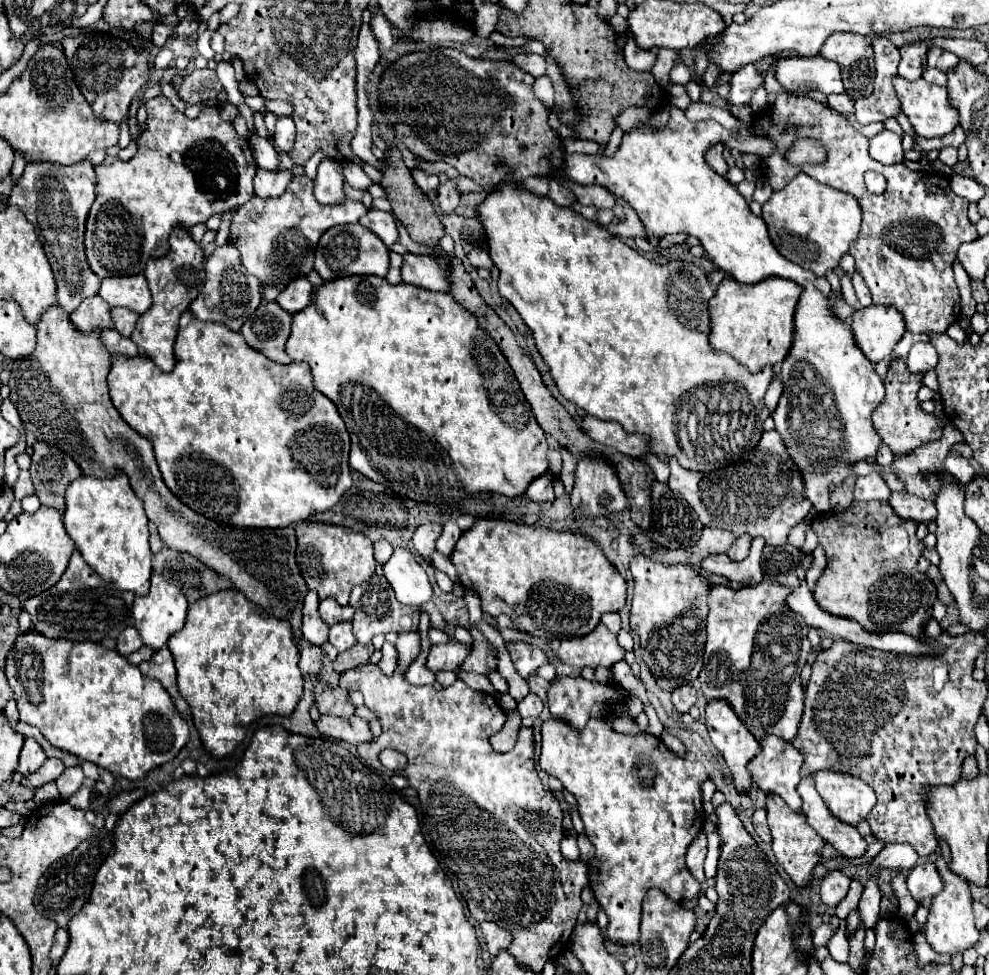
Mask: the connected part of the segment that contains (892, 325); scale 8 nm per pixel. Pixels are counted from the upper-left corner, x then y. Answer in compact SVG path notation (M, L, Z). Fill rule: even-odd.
M864 307L852 315L852 333L862 353L876 365L890 357L894 345L902 339L906 327L894 307Z

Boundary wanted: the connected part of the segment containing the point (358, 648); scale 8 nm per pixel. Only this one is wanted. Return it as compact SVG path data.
M356 643L354 647L346 649L344 653L340 653L340 655L336 657L336 661L334 661L334 671L342 673L342 671L348 671L348 669L360 665L360 663L366 663L366 661L370 659L370 653L372 653L372 649L370 649L368 645Z

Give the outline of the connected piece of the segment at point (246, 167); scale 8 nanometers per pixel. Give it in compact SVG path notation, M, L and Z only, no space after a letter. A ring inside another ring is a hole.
M154 97L154 99L148 99L146 101L146 109L148 109L148 127L146 131L142 131L140 139L138 139L138 153L128 159L128 161L120 161L118 157L106 157L98 167L96 167L96 199L90 207L90 213L88 213L88 219L86 219L86 237L84 237L84 247L86 247L86 259L92 267L92 271L100 277L100 279L106 279L106 277L124 277L124 275L136 275L136 273L142 273L144 267L146 267L146 261L152 259L152 257L162 257L166 255L168 251L168 235L172 231L172 227L176 225L184 225L184 227L192 227L200 221L208 221L208 217L212 213L224 213L228 209L236 209L240 205L244 205L248 199L254 197L254 187L252 187L252 179L254 179L254 173L256 173L256 161L252 157L252 151L250 151L250 145L246 139L240 139L238 133L234 131L232 123L230 121L222 121L220 119L220 109L218 107L204 107L200 111L198 117L194 119L188 119L182 111L174 109L174 105L164 97Z

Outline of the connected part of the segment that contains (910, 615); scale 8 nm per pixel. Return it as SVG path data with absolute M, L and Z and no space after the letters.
M852 501L852 505L840 513L824 513L814 517L812 527L818 533L818 541L826 551L828 565L822 571L820 579L816 581L814 599L818 601L824 611L840 617L852 617L866 631L874 633L886 633L886 631L902 631L908 635L922 635L926 621L932 615L932 609L926 609L926 605L932 605L936 601L936 587L934 583L918 571L918 559L924 551L924 543L916 537L916 521L902 519L894 513L890 503L858 503Z

